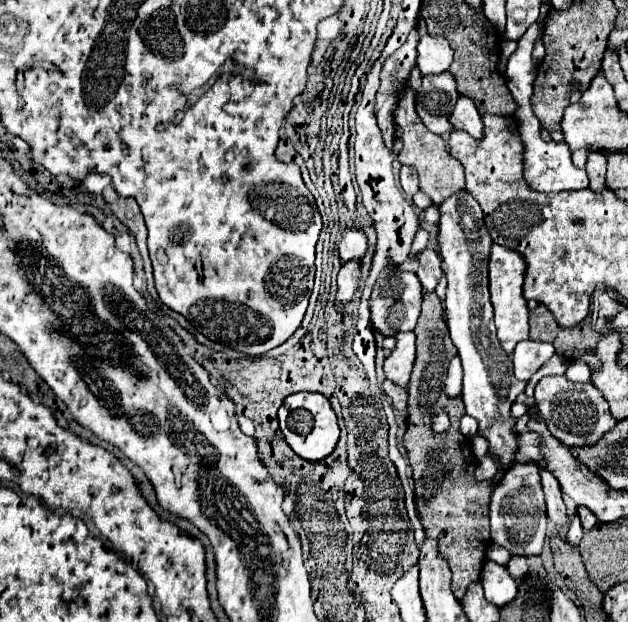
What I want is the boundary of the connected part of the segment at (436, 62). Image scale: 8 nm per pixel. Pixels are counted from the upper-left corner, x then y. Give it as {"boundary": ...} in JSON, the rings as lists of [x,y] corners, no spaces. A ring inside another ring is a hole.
{"boundary":[[[421,36],[417,52],[417,66],[421,74],[447,72],[453,62],[453,50],[443,36]]]}

